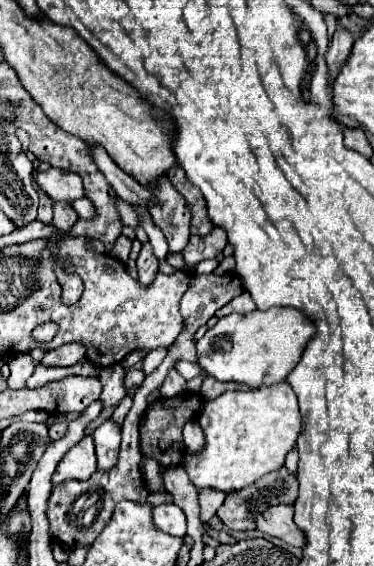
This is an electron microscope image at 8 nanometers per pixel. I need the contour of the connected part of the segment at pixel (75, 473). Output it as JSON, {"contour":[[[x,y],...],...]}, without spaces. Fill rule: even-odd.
{"contour":[[[84,436],[58,462],[54,476],[52,476],[52,484],[58,486],[58,484],[64,484],[68,480],[88,480],[94,472],[96,472],[94,442],[92,442],[92,436]]]}

